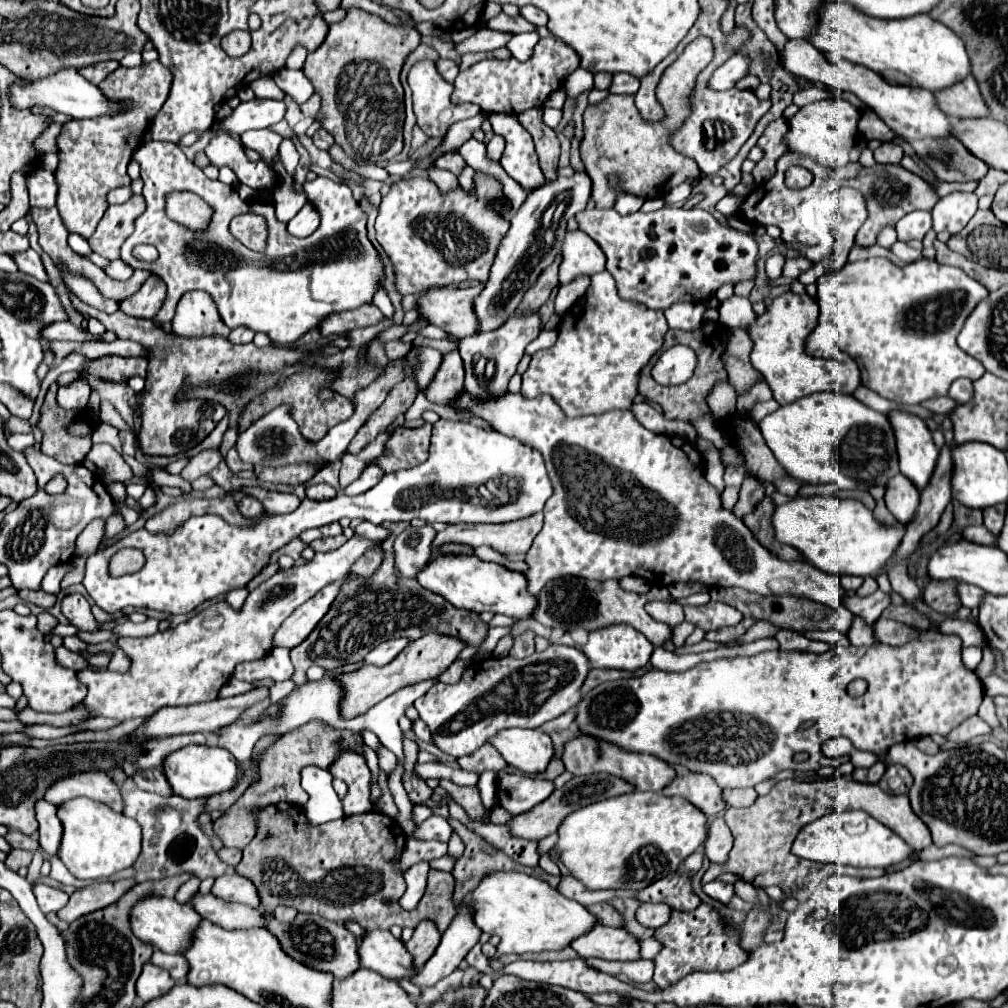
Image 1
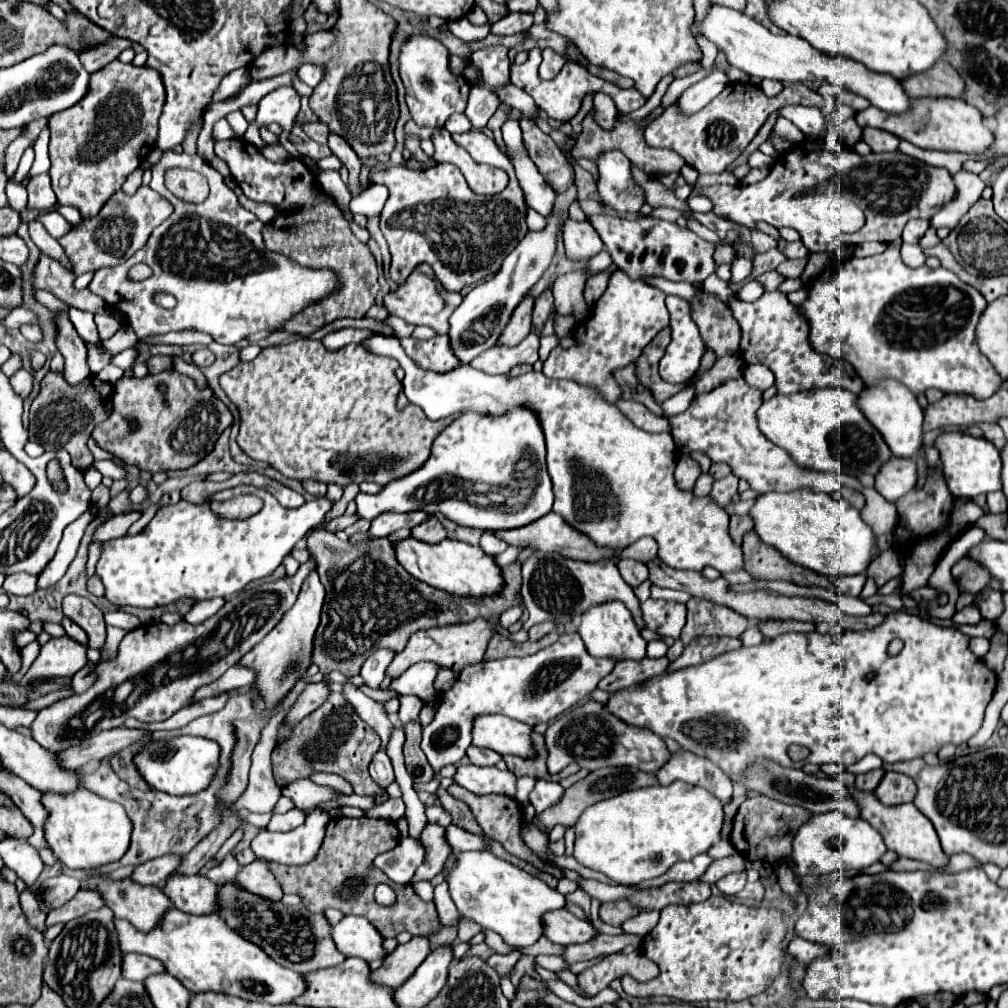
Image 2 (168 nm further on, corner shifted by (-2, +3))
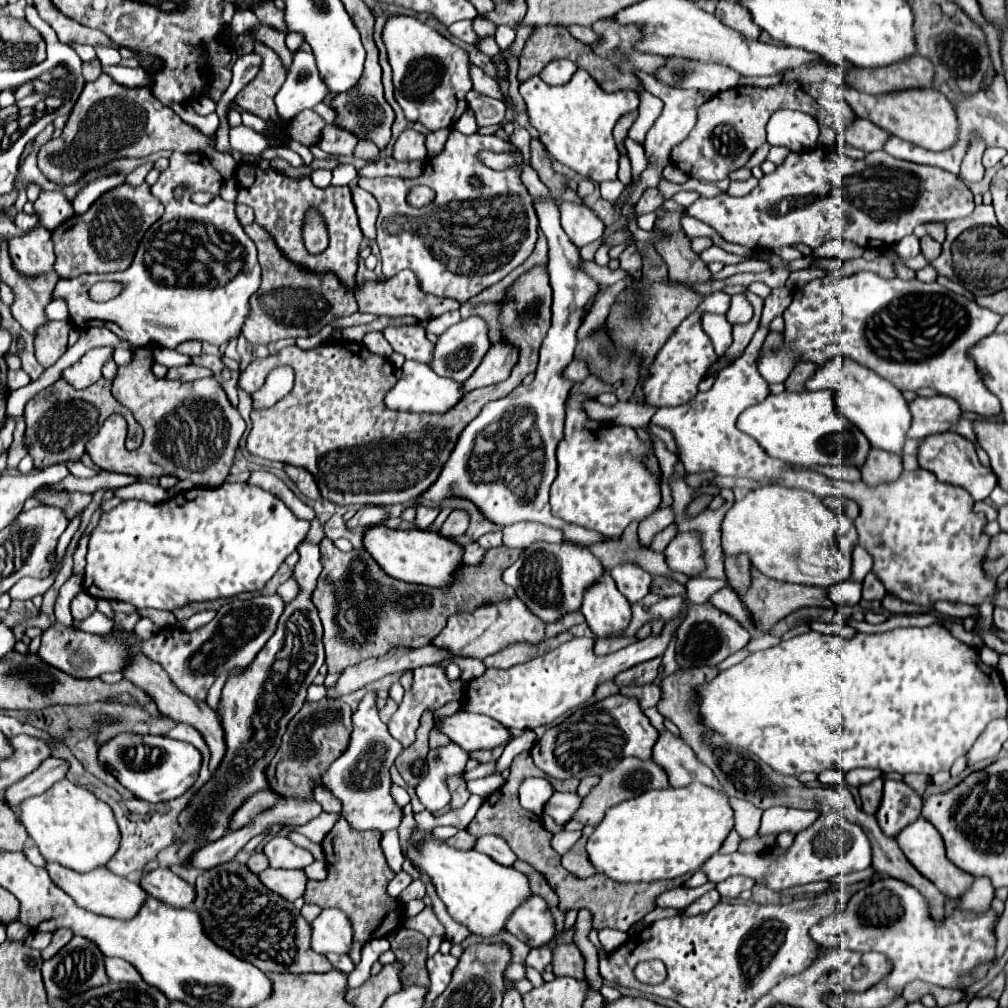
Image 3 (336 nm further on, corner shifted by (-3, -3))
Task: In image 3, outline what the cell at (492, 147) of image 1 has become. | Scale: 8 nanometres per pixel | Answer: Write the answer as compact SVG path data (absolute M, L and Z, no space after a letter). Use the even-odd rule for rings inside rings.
M452 129L444 149L436 157L426 159L420 177L358 179L358 187L372 193L380 205L376 243L380 247L384 277L394 277L402 269L412 269L424 293L466 303L486 287L504 279L532 253L538 219L532 197L520 179L520 169L508 167L504 171L492 171L484 167L478 161L478 151L482 149L506 153L512 149L512 143L498 135L462 135ZM472 177L482 179L482 185L470 185ZM416 185L432 187L436 191L434 203L424 209L410 207L406 195ZM510 219L516 219L516 239L510 239Z

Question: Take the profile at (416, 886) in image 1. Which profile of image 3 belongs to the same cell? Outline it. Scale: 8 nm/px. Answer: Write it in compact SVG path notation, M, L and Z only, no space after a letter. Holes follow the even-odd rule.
M430 907L422 909L422 911L414 917L403 915L402 927L414 929L414 931L422 933L426 939L430 939L430 937L434 937L434 935L444 937L444 927L442 927L442 923L436 919L436 915L434 915L434 911L432 911Z

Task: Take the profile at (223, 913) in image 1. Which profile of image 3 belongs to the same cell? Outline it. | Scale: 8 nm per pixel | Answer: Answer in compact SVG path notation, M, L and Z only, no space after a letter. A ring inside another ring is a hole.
M166 867L144 873L140 877L140 885L150 897L156 897L172 907L190 907L194 901L194 887Z

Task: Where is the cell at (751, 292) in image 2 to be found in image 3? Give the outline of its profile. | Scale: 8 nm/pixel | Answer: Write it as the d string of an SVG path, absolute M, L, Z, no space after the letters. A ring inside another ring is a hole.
M742 293L732 297L732 305L726 313L726 319L730 325L740 325L740 323L748 323L752 319L752 305L744 299Z

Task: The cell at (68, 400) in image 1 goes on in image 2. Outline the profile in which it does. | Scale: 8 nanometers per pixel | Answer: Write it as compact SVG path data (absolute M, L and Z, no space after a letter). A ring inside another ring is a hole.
M67 313L57 315L57 347L61 355L65 357L65 371L63 377L73 387L79 385L83 379L91 377L91 371L87 371L87 347L83 339L77 335L75 327L71 325Z

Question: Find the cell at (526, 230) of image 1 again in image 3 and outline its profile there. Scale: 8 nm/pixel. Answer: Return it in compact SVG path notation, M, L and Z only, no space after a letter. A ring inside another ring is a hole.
M470 317L466 321L460 321L458 325L452 325L434 343L432 367L430 369L440 377L448 377L448 379L454 379L454 381L460 381L460 383L466 381L474 373L474 369L480 365L484 353L490 347L486 333L488 333L488 325L480 317Z

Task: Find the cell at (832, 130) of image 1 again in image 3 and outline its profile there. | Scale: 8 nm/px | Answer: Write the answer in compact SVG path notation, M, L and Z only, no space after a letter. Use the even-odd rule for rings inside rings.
M792 109L776 111L766 129L770 145L788 147L792 153L814 149L814 141L818 139L816 119Z

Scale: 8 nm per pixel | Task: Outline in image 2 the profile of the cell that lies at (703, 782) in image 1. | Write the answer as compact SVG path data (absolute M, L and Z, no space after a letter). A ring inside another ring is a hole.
M683 749L677 755L671 755L671 759L663 765L663 771L657 773L657 781L661 785L671 785L673 781L697 785L715 793L715 797L723 803L727 803L733 793L731 779L727 779L727 775L723 775L717 765Z

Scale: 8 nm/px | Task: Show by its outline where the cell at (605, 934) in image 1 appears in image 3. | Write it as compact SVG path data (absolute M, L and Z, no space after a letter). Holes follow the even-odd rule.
M532 895L524 905L520 905L520 909L516 909L516 913L512 913L512 917L508 917L506 931L530 947L540 947L556 935L552 915L540 895Z

